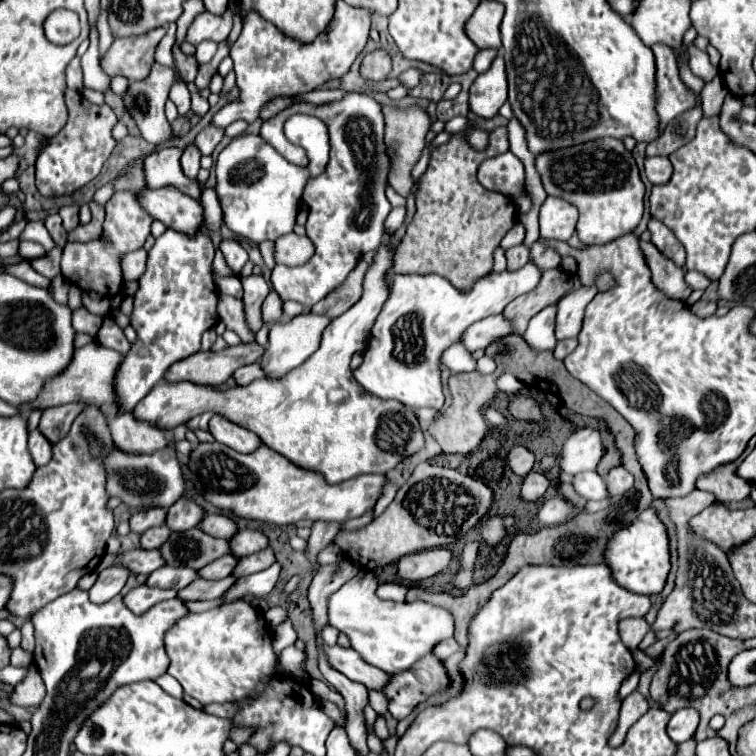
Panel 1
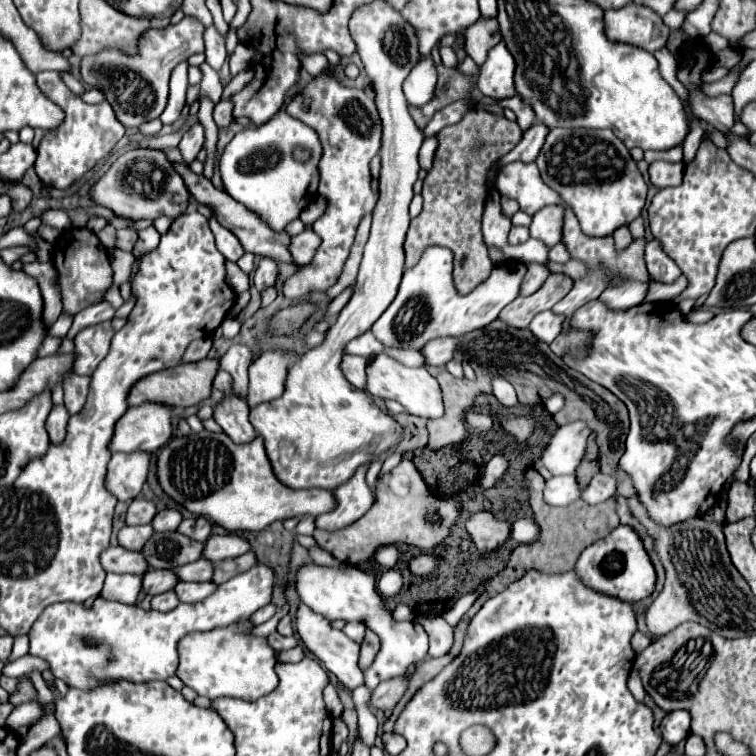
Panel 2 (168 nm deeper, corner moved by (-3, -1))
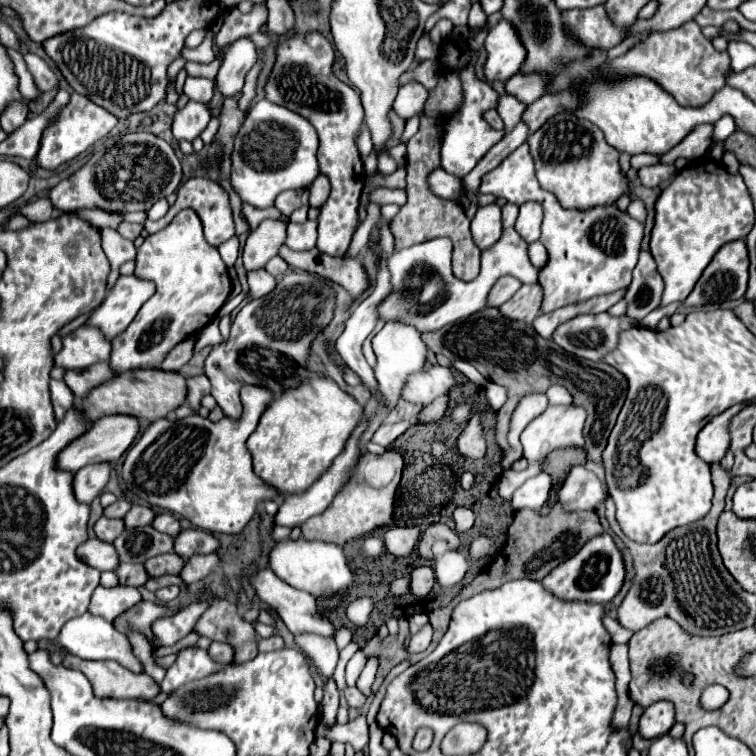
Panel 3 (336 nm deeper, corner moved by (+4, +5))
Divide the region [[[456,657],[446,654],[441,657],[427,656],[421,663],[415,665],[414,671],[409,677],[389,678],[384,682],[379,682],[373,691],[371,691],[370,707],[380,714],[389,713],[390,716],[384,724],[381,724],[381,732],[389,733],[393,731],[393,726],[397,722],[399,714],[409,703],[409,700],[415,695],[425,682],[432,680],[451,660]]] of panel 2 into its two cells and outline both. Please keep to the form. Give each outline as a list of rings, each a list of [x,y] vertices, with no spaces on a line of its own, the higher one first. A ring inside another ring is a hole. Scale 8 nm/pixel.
[[[449,653],[445,656],[436,658],[427,656],[421,663],[415,665],[414,671],[408,679],[408,688],[399,702],[395,705],[393,711],[389,712],[386,716],[390,717],[387,719],[385,724],[384,721],[382,722],[380,731],[383,733],[392,732],[399,714],[401,714],[403,708],[405,708],[405,706],[409,703],[409,700],[411,700],[411,698],[415,695],[415,692],[417,692],[417,690],[419,690],[425,682],[435,678],[435,676],[437,676],[437,674],[439,674],[439,672],[455,658],[456,657],[449,655]]]
[[[397,676],[379,682],[379,685],[371,691],[370,707],[379,714],[379,710],[381,712],[387,710],[385,714],[393,711],[408,688],[408,679],[409,677]]]

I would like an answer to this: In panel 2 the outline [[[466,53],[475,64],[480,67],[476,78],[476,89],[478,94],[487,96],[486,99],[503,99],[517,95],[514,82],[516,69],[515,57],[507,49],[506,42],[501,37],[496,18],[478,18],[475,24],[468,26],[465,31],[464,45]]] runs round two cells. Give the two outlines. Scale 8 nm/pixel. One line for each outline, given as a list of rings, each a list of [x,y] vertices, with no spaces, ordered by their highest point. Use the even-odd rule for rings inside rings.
[[[478,18],[475,24],[468,26],[464,36],[464,47],[478,67],[483,66],[488,52],[496,46],[501,37],[496,18]]]
[[[500,39],[499,43],[489,50],[487,59],[485,59],[483,66],[480,66],[478,71],[478,77],[475,80],[478,94],[481,90],[481,94],[487,96],[486,99],[494,100],[510,98],[512,95],[517,95],[514,82],[515,69],[515,57],[507,49],[506,42]]]

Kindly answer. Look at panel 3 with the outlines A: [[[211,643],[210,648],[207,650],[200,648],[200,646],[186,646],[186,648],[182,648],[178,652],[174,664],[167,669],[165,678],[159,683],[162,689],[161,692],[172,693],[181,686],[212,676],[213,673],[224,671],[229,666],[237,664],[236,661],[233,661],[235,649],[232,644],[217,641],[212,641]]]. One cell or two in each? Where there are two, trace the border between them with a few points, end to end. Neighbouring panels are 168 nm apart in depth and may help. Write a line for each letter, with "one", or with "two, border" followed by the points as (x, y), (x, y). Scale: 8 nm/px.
A: two, border (208, 649), (207, 651), (219, 661), (232, 661)

